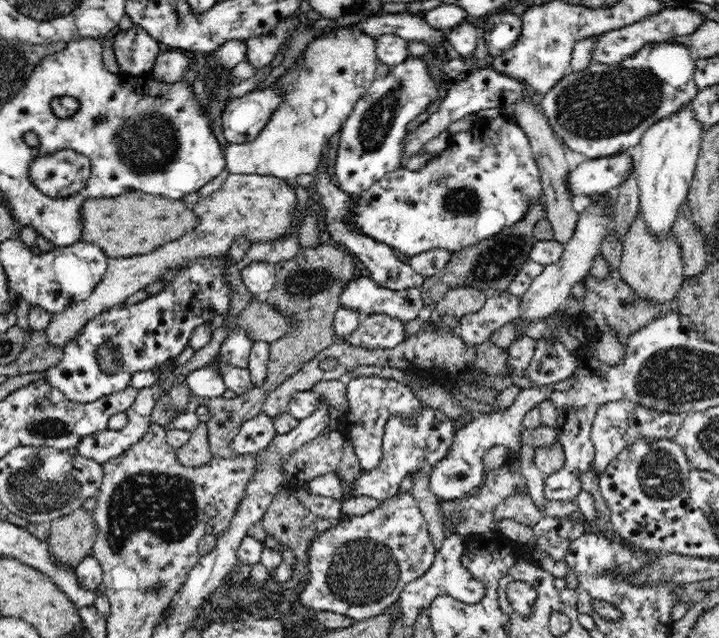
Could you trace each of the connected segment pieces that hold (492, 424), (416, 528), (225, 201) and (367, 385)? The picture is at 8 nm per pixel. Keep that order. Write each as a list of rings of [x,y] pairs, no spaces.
[[[576,376],[565,378],[560,382],[533,386],[529,389],[521,389],[514,403],[500,413],[478,414],[474,420],[456,425],[454,428],[454,440],[446,452],[444,458],[440,458],[434,466],[429,476],[430,490],[439,498],[441,502],[451,501],[462,496],[472,495],[485,479],[482,457],[486,451],[494,444],[502,444],[510,452],[518,452],[523,445],[520,441],[520,431],[524,429],[523,418],[531,408],[538,407],[539,404],[548,399],[554,391],[568,391],[576,384]]]
[[[410,491],[384,499],[380,506],[364,515],[354,515],[352,518],[343,516],[328,530],[319,533],[308,550],[309,561],[305,565],[310,570],[306,588],[298,594],[300,603],[313,614],[330,611],[355,621],[384,614],[386,608],[397,602],[406,585],[426,574],[437,553],[430,541],[424,516]]]
[[[230,173],[219,190],[209,197],[200,199],[192,205],[194,214],[200,219],[198,226],[191,233],[175,241],[166,242],[146,254],[132,257],[109,258],[106,274],[92,290],[92,294],[82,302],[74,302],[64,312],[52,315],[50,324],[43,331],[47,340],[55,346],[62,347],[79,333],[79,330],[91,318],[106,309],[123,304],[124,300],[148,284],[162,279],[168,270],[184,266],[194,258],[218,258],[227,254],[234,240],[248,239],[251,243],[267,243],[282,240],[288,236],[296,225],[296,191],[285,179],[262,174]]]
[[[378,376],[351,378],[347,382],[346,398],[348,410],[339,418],[336,430],[341,431],[351,440],[354,452],[360,461],[361,470],[364,472],[378,468],[382,460],[384,426],[388,418],[390,416],[410,418],[410,414],[418,414],[420,408],[425,406],[408,385]]]

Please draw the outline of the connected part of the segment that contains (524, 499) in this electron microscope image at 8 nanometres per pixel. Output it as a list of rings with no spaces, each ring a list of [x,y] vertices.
[[[528,491],[512,493],[494,509],[495,522],[501,518],[510,518],[532,528],[543,516]]]

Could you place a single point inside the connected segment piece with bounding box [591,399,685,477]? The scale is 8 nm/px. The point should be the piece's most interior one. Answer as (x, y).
(618, 424)

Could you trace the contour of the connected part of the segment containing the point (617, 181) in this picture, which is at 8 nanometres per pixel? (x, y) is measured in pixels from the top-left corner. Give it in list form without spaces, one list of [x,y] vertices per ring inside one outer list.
[[[630,153],[586,160],[569,172],[567,187],[573,196],[614,192],[634,170]]]

